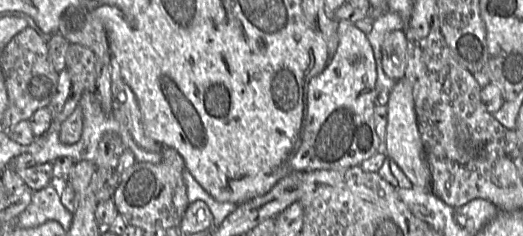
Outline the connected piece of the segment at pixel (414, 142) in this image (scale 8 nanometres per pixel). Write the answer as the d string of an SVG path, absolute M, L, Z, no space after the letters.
M402 78L396 83L394 88L389 92L386 106L388 113L384 142L387 156L394 160L411 182L412 187L419 186L420 189L430 189L431 173L418 130L412 84L408 79Z

